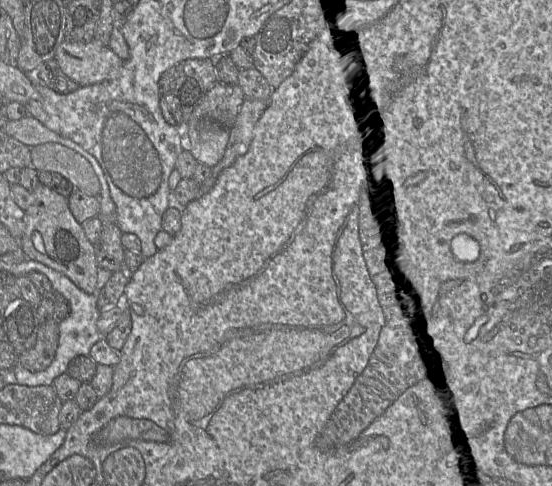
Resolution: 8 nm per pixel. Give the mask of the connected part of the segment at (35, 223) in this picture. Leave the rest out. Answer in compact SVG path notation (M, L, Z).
M41 183L33 190L33 203L24 211L20 246L26 258L40 262L68 277L87 294L97 295L98 265L95 246L72 215L68 199Z

